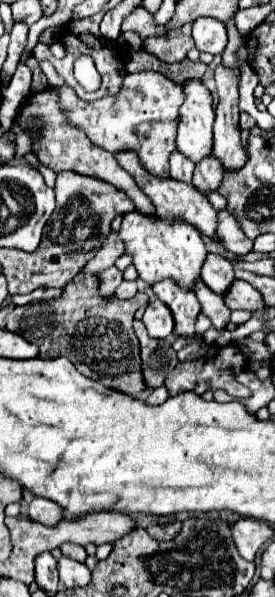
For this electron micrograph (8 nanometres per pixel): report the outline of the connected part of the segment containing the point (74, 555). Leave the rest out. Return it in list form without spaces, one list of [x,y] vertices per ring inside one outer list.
[[[62,544],[60,550],[62,550],[64,556],[68,556],[68,558],[72,558],[72,560],[78,560],[78,562],[84,562],[84,560],[86,560],[86,552],[84,552],[84,548],[78,546],[78,544]]]

